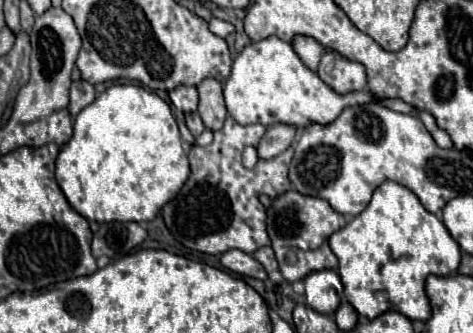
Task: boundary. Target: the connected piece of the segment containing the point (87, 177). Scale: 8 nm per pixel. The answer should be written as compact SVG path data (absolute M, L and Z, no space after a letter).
M114 84L74 120L72 138L56 158L56 182L70 206L96 222L146 222L170 202L190 168L170 106L136 84Z

